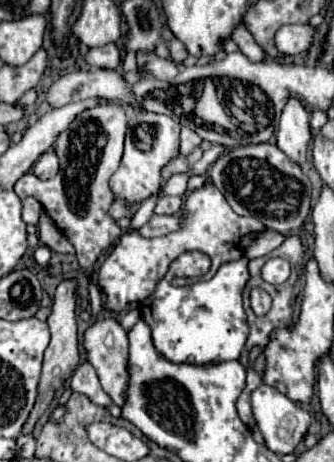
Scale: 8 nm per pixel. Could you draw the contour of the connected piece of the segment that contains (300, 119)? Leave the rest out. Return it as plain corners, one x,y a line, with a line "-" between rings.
290,99
284,107
284,113
280,117
280,125
276,131
276,145
296,165
302,165
306,161
306,153
312,141
312,129
308,119
310,117
300,105
300,101

